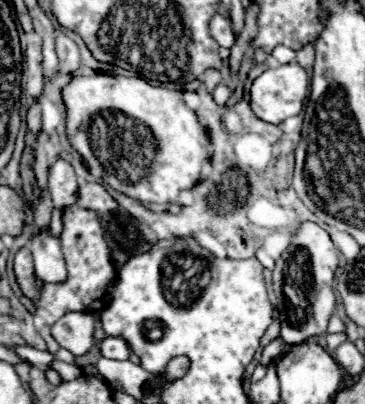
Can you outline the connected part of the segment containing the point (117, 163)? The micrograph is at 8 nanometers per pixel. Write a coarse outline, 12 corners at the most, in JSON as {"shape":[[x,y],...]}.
{"shape":[[74,76],[66,132],[104,184],[170,204],[210,142],[178,90]]}

